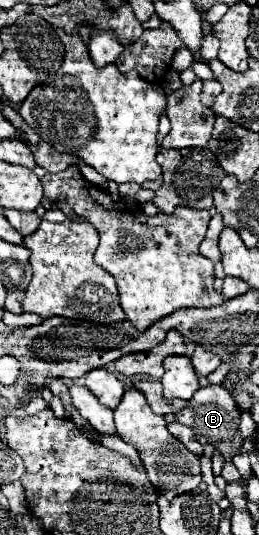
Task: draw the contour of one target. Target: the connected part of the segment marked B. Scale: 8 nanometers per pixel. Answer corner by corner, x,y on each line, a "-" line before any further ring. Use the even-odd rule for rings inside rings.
211,384
201,388
193,398
191,404
177,414
177,422
189,426
197,438
201,438
201,444
213,444
217,452
223,454
225,462
229,462
243,446
243,436
239,432
239,420
241,410
237,408
233,396
219,384

